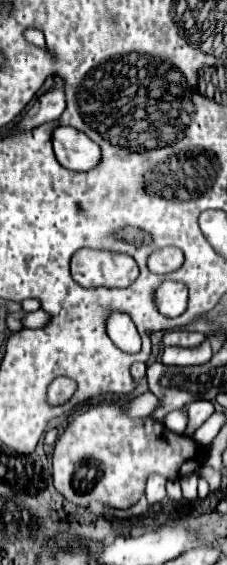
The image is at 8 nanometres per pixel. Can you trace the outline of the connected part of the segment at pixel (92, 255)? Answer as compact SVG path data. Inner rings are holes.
M90 248L73 255L70 271L73 279L83 287L129 287L139 275L133 257Z

